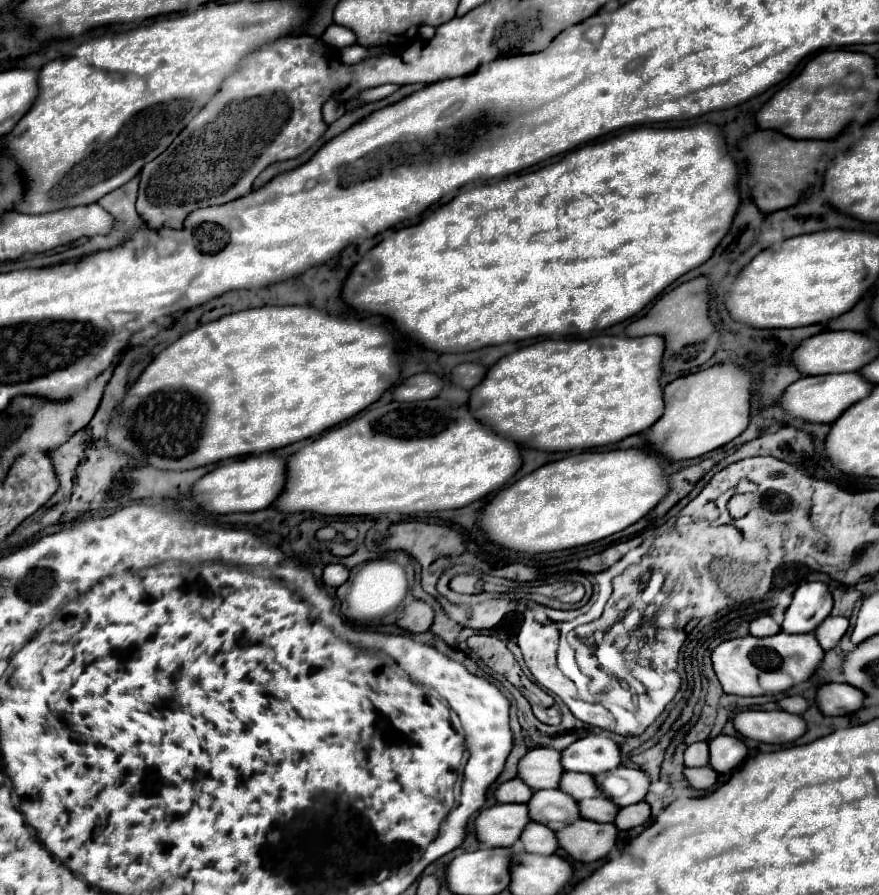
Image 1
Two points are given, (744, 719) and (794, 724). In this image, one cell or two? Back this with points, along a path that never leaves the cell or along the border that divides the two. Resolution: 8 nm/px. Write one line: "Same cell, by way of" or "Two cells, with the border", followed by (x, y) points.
Same cell, by way of (769, 718)

